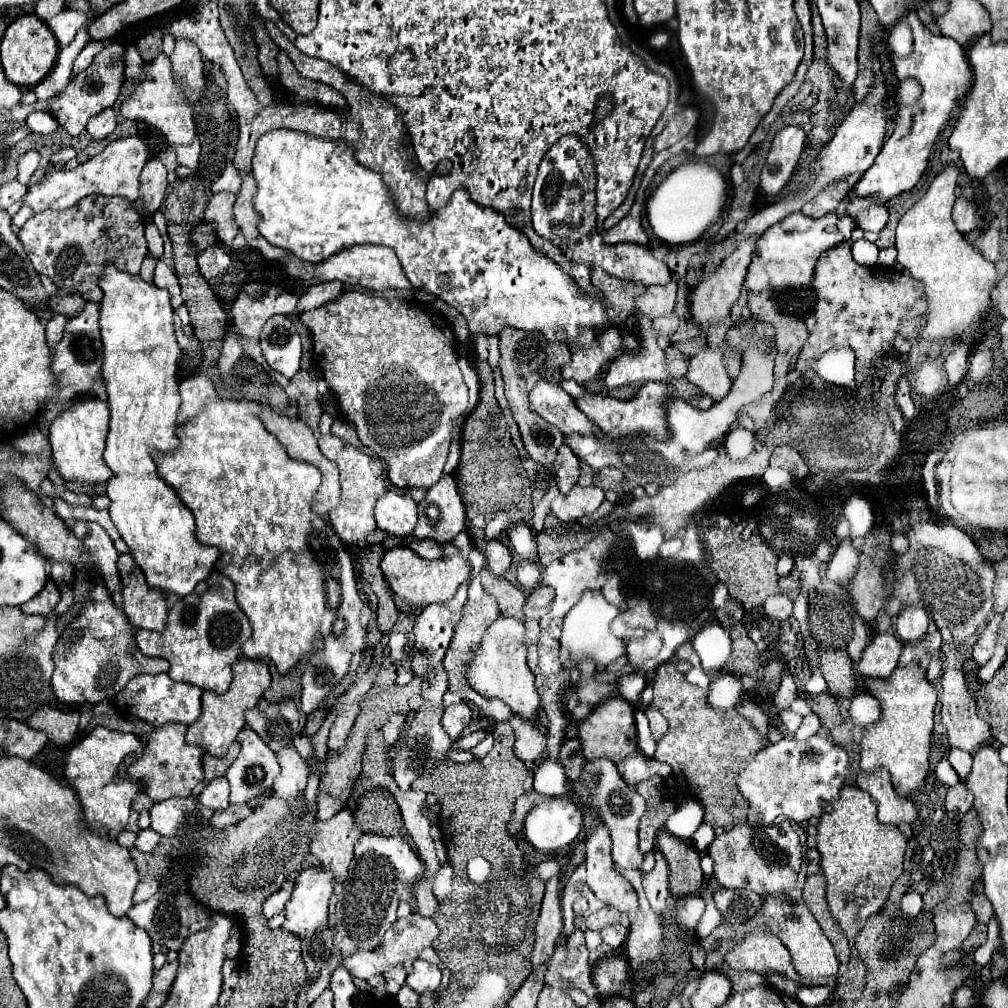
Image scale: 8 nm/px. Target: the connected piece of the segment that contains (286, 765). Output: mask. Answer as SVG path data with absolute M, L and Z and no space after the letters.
M283 747L277 751L277 759L281 763L281 773L273 783L275 795L287 799L299 797L307 787L309 777L309 765L301 759L295 747Z

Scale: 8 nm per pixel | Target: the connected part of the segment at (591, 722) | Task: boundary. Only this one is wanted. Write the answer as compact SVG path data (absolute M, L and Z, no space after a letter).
M611 697L609 701L599 703L593 709L593 713L581 721L579 741L581 741L581 751L583 751L585 759L607 757L615 763L623 761L627 755L637 751L637 731L635 731L633 707L627 705L627 701L621 697Z

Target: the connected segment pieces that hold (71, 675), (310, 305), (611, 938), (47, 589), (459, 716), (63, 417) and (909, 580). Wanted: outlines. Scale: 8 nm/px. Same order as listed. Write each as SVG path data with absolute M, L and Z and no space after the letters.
M97 579L97 585L89 593L83 609L75 621L71 621L59 635L53 649L55 671L51 677L53 691L59 701L81 705L101 703L103 699L115 699L115 695L141 673L165 673L169 661L161 657L147 657L135 645L135 629L127 621L127 615L117 607L107 593L107 587Z
M329 281L329 283L317 283L307 289L307 293L299 299L297 313L317 309L319 305L327 305L331 301L337 301L343 295L343 283L341 281Z
M617 923L617 925L603 927L603 929L601 929L601 939L603 939L603 941L609 945L609 947L613 947L613 949L619 949L619 947L625 943L625 939L627 939L627 933L629 933L629 929L627 929L625 925Z
M47 579L47 585L41 589L41 593L37 593L31 601L23 603L21 611L27 613L27 615L43 615L43 617L47 617L55 609L57 603L59 603L59 589L51 579Z
M459 703L459 705L449 705L449 707L445 707L441 725L443 725L445 733L451 737L451 741L455 741L455 739L459 739L461 729L463 729L469 721L471 721L471 709L469 709L465 703Z
M89 399L79 401L65 409L49 427L49 441L53 447L53 461L65 481L79 483L105 483L111 477L111 469L103 461L105 439L109 431L109 405L107 401Z
M919 521L907 531L907 539L909 549L899 555L895 563L901 577L895 581L893 597L897 597L901 605L925 607L935 625L939 629L949 629L953 641L963 645L987 623L991 615L995 569L975 547L973 539L955 525Z

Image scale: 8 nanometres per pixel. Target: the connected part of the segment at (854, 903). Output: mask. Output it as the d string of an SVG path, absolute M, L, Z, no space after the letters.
M845 785L841 789L841 797L833 805L833 811L821 815L821 821L817 825L817 849L821 853L821 869L823 869L823 875L827 879L827 903L829 903L829 911L835 917L835 921L841 925L841 929L845 931L845 935L849 939L849 947L851 947L849 969L847 969L847 973L843 973L837 979L837 989L835 989L837 995L843 1001L855 1001L855 999L859 999L859 995L865 989L865 965L863 965L863 961L857 955L853 937L861 931L861 927L865 925L867 917L873 915L873 913L879 913L879 909L887 901L891 885L895 883L895 879L903 871L905 843L907 843L907 839L903 837L903 833L895 825L881 825L877 821L877 807L873 805L871 795L865 793L859 787L853 787L853 785Z

